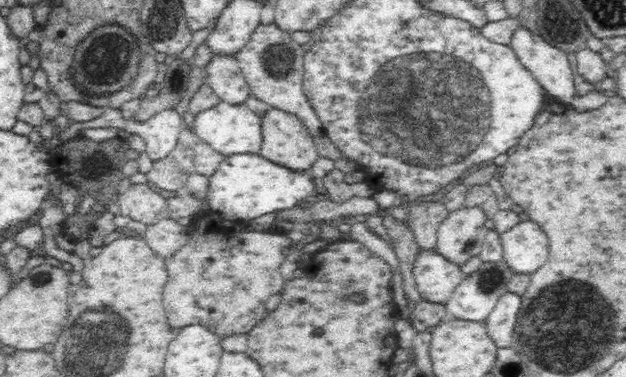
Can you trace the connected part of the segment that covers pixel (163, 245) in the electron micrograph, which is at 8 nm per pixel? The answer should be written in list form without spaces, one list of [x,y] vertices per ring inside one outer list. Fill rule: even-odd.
[[[170,218],[147,225],[147,231],[143,236],[146,244],[164,258],[173,255],[179,248],[182,248],[188,238],[188,227],[180,225]]]

